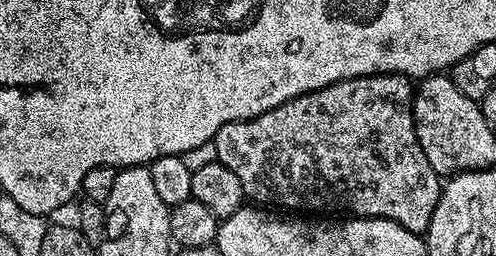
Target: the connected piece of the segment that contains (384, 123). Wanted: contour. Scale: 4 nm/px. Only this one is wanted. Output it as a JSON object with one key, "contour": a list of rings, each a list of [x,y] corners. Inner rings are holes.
{"contour":[[[380,72],[374,76],[354,76],[348,80],[342,80],[336,84],[325,86],[321,90],[313,90],[309,94],[301,94],[273,110],[269,110],[260,116],[254,116],[248,120],[229,122],[217,130],[214,144],[217,146],[218,163],[229,166],[233,174],[241,182],[241,190],[248,201],[259,206],[271,206],[267,204],[280,204],[283,208],[308,208],[308,213],[323,214],[327,207],[344,208],[344,213],[355,218],[368,220],[388,220],[405,226],[407,232],[426,233],[429,222],[433,218],[433,210],[437,210],[437,202],[441,195],[441,178],[429,166],[429,158],[425,158],[425,150],[421,150],[421,142],[417,142],[417,130],[415,119],[411,113],[413,99],[413,84],[408,77],[396,76],[394,72]]]}

